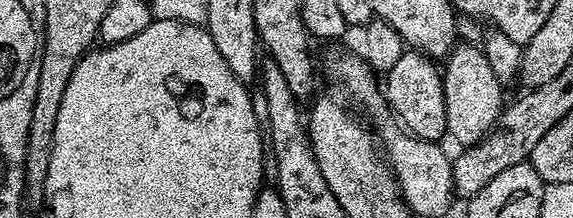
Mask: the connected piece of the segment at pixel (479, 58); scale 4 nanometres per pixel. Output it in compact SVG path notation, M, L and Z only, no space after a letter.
M455 44L445 58L441 70L444 87L444 111L446 112L446 131L459 141L459 146L469 147L485 139L491 129L499 124L504 108L502 89L504 82L496 79L488 55L477 44Z

